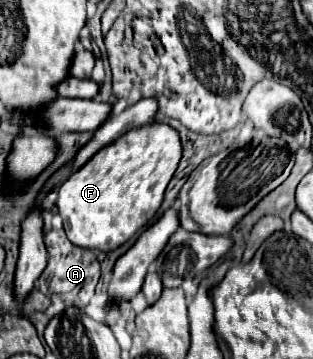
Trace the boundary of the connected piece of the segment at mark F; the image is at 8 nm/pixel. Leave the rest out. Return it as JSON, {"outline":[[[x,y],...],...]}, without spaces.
{"outline":[[[149,123],[121,135],[113,145],[99,149],[89,163],[77,169],[67,181],[57,187],[57,211],[63,217],[63,227],[71,243],[79,247],[97,247],[101,251],[113,251],[129,241],[147,221],[157,213],[163,201],[167,183],[171,181],[181,159],[179,133],[165,123]]]}

